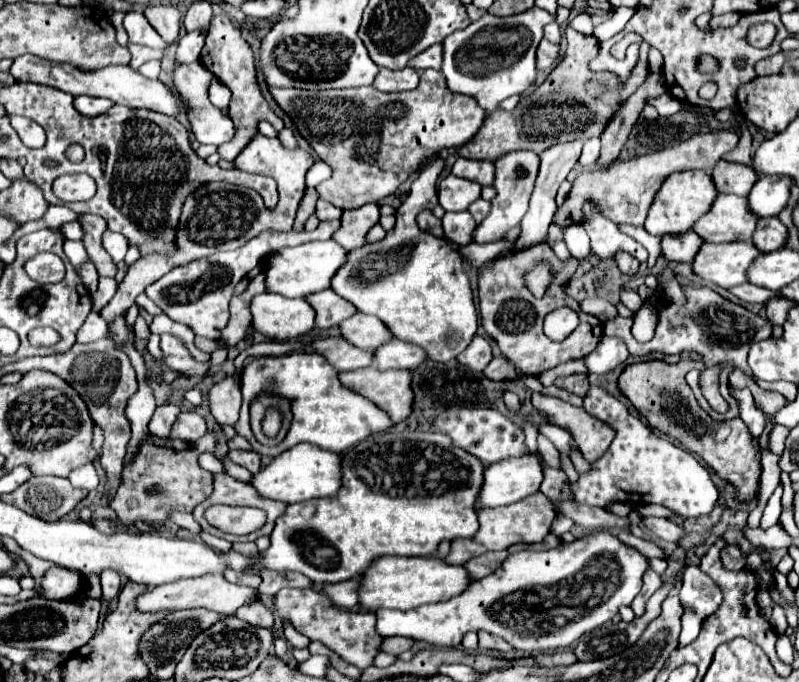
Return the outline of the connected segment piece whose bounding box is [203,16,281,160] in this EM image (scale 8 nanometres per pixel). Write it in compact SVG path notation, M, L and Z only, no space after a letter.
M213 16L203 46L203 66L211 70L225 86L231 88L231 104L229 104L229 118L235 124L235 138L231 142L225 142L219 146L219 156L223 160L235 160L237 154L247 146L247 142L257 132L259 120L269 120L277 130L281 128L281 118L277 118L271 110L265 98L261 98L261 92L255 84L255 64L253 64L253 52L249 44L243 40L241 30L227 18L227 16Z

